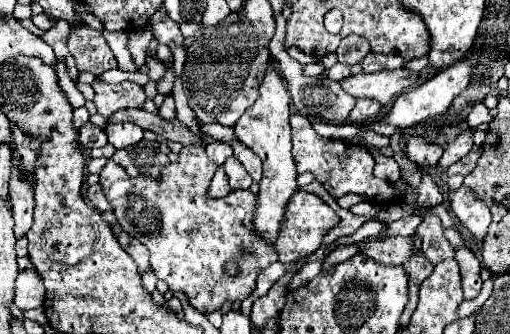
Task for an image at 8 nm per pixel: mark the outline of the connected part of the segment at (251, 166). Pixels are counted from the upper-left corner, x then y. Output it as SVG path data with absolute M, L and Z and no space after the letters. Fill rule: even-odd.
M233 142L231 146L233 146L233 150L235 150L237 160L245 166L245 170L251 174L251 178L253 178L255 182L259 182L261 176L263 176L263 168L261 168L259 156L255 156L255 152L251 152L251 150L249 150L245 144L241 144L241 142Z

